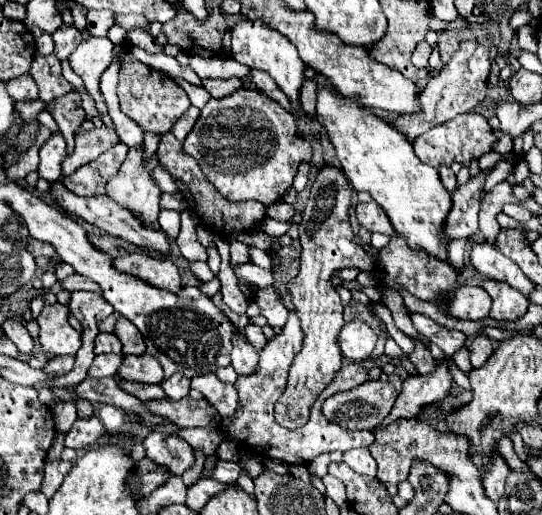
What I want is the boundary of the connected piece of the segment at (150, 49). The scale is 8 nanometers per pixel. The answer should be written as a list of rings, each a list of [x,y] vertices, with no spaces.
[[[133,29],[127,33],[127,41],[145,49],[147,53],[163,53],[163,45],[159,45],[157,41],[153,41],[153,37],[149,33],[145,33],[143,29]]]

